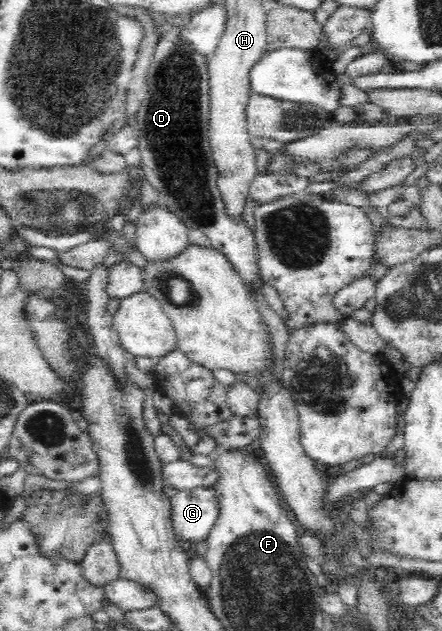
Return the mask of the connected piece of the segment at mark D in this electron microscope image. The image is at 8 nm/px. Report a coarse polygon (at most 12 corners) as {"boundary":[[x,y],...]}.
{"boundary":[[166,22],[136,113],[138,174],[251,295],[254,231],[226,212],[206,56]]}

